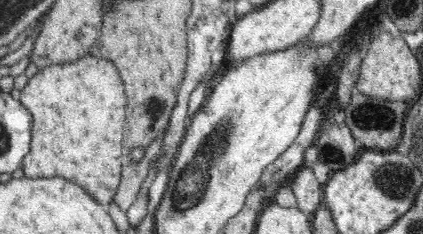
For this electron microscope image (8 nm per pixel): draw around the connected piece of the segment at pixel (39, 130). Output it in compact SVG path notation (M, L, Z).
M91 51L77 61L51 63L49 67L39 69L20 91L20 102L33 118L30 150L22 161L22 170L29 179L62 177L80 185L97 203L107 206L115 197L121 181L121 166L125 162L126 93L115 64L104 57L89 55Z

